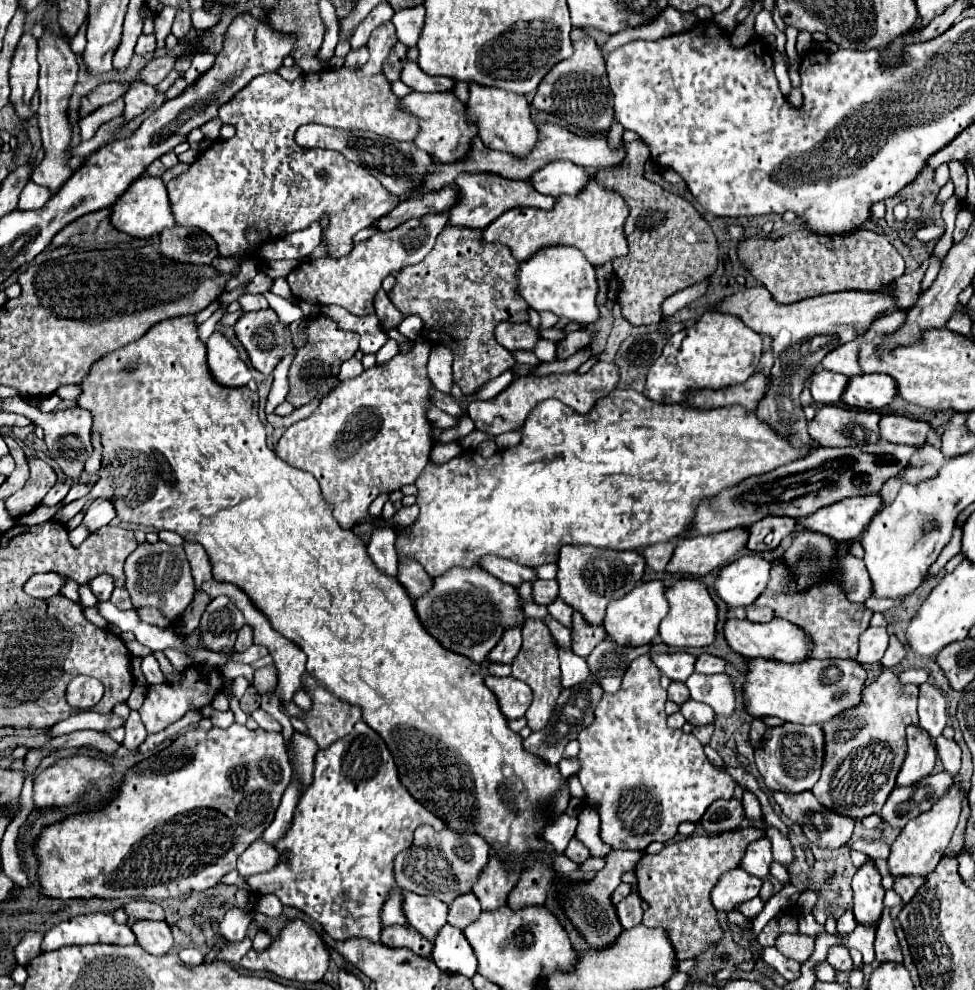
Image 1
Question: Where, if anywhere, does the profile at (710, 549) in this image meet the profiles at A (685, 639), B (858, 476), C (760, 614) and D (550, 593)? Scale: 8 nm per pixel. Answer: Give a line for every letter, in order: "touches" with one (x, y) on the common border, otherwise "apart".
A: touches (690, 576)
B: touches (716, 532)
C: apart
D: apart

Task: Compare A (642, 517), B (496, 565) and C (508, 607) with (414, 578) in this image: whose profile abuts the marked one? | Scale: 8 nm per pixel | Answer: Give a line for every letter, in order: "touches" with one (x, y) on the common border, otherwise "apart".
A: touches (419, 562)
B: apart
C: touches (425, 592)

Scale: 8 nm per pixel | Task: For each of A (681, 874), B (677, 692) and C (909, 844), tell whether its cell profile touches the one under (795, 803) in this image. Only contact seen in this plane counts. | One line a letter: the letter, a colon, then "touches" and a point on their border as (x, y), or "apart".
A: apart
B: apart
C: apart

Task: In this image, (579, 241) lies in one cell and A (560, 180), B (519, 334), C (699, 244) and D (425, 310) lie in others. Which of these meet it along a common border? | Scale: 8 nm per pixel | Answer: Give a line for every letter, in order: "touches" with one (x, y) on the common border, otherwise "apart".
A: touches (580, 190)
B: apart
C: touches (625, 219)
D: touches (501, 244)

